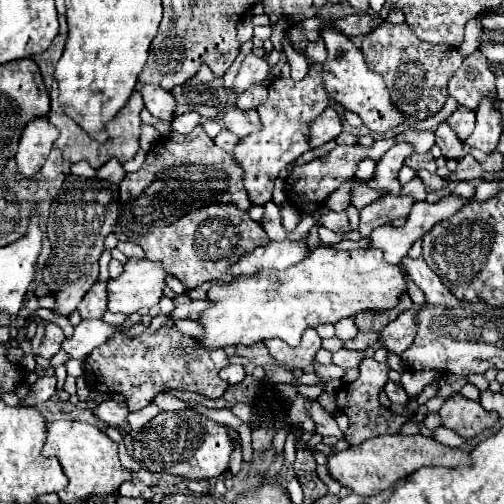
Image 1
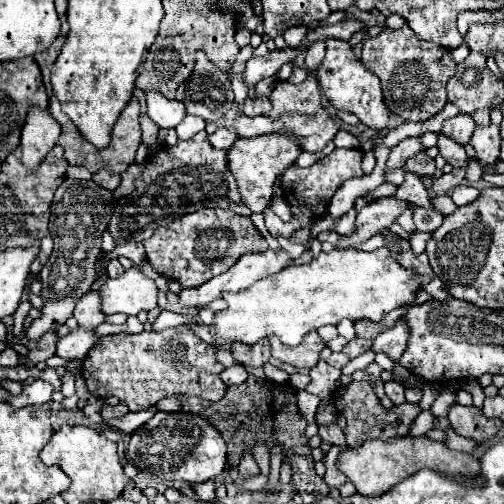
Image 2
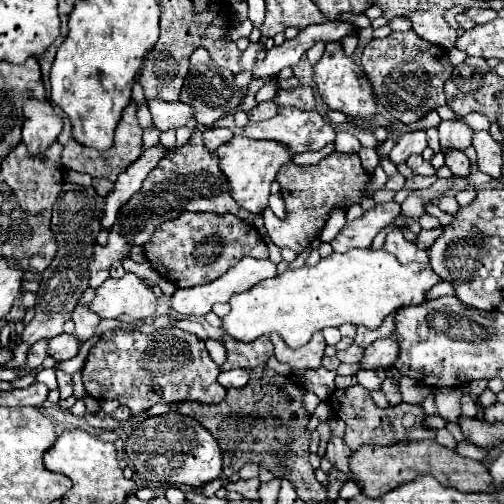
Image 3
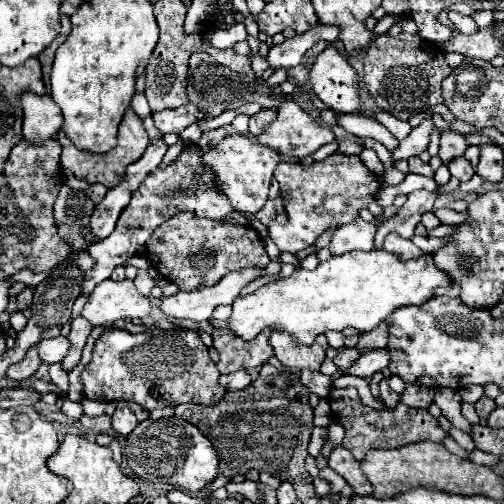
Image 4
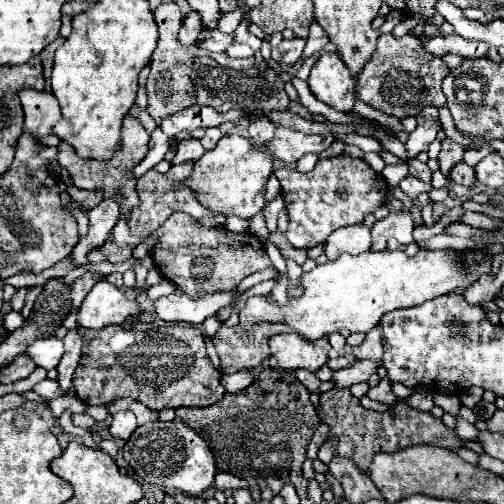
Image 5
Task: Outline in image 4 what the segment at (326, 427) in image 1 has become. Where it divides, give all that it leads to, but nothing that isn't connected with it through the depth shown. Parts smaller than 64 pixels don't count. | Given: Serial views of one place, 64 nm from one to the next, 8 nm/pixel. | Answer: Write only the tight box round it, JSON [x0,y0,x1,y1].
[328,446,372,496]

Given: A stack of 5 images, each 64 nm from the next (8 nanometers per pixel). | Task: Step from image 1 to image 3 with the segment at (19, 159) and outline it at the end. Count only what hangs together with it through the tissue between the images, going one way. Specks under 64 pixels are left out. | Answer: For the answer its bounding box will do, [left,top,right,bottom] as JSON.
[22,100,62,154]

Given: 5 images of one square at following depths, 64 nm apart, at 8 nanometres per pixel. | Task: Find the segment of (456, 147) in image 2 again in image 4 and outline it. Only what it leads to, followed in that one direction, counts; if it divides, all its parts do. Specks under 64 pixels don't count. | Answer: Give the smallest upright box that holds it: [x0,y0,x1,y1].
[448,156,474,182]

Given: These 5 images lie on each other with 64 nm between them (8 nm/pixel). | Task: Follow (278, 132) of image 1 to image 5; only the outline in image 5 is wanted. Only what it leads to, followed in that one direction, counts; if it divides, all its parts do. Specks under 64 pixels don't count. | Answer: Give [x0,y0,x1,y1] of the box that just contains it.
[184,134,272,220]

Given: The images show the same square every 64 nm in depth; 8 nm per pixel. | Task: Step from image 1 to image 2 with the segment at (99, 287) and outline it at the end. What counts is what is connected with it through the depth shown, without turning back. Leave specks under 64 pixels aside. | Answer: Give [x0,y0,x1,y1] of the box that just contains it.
[74,292,106,330]

